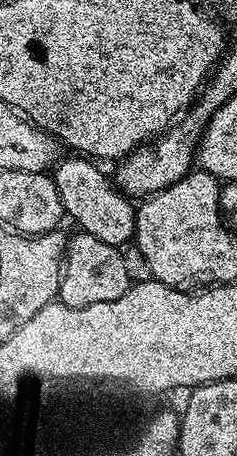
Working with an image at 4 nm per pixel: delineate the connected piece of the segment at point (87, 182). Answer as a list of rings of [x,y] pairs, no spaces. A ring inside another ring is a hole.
[[[86,157],[70,158],[74,159],[63,158],[52,171],[56,193],[60,193],[63,212],[69,218],[71,215],[82,226],[79,228],[85,234],[104,241],[104,245],[125,248],[125,243],[129,244],[134,238],[138,216],[135,204],[120,193],[119,188],[112,182],[111,176],[109,179],[98,168],[101,166],[97,162]]]

